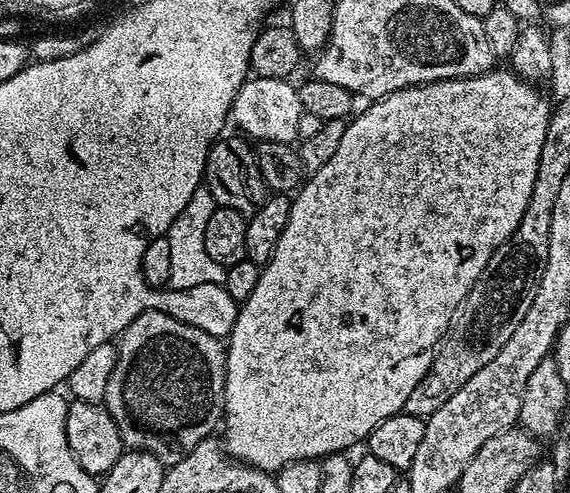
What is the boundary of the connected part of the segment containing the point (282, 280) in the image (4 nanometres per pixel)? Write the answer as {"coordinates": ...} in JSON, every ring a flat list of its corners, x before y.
{"coordinates":[[495,67,488,73,481,73,478,77,453,77,447,81,433,81,427,85,413,85,407,89,389,93,386,97,371,100,367,104,370,106,362,114,359,112,347,124,344,139,340,139,340,147,336,147,336,155,332,155,332,159,328,159,328,163,324,163,324,167,320,167,320,171,309,174,308,180,297,190,296,196,290,202,288,227,284,227,284,235,280,235,280,243,276,243,276,251,270,256,269,261,262,266,260,283,256,283,252,295,248,295,248,299,241,302,236,315,236,323,225,342,224,429,226,425,226,437,224,436,224,448,231,457,234,457,237,461,243,461,245,465,250,465,253,469,263,469,266,473,274,475,277,474,279,469,293,461,312,461,326,457,330,453,346,453,350,451,353,445,361,446,365,442,366,436,376,427,380,427,380,423,384,423,384,419,405,410,408,395,412,395,412,391,416,391,420,379,424,379,428,367,434,362,435,352,442,338,446,336,456,314,461,310,466,296,470,294,471,287,477,283,480,275,485,271,488,259,492,259,494,252,509,239,512,231,516,231,516,227,524,215,524,207,528,207,528,199,532,199,532,187,536,183,536,175,540,167,540,151,544,151,544,135,548,135,552,105,551,102,546,102,545,95,538,90,541,88,535,87,531,82,519,77,517,73,509,68,506,69]]}

